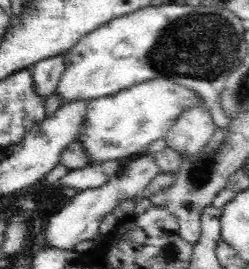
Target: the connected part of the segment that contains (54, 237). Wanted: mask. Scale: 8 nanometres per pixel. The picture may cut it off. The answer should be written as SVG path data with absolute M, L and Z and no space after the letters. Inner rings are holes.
M145 153L138 156L138 158L137 155L132 157L132 160L127 162L115 176L116 181L110 179L97 189L78 191L69 202L49 218L46 227L48 245L50 245L50 248L73 250L75 245L81 241L94 241L94 237L99 235L98 226L104 219L104 216L112 213L122 200L134 200L140 196L144 189L160 173L153 155Z

